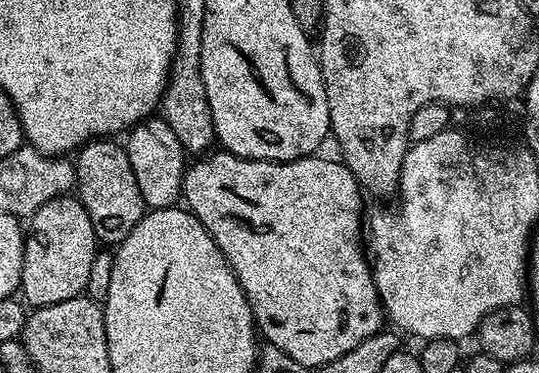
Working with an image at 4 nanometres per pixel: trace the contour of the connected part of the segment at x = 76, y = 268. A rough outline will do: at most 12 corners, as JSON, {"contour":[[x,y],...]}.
{"contour":[[46,202],[27,225],[32,308],[85,295],[98,251],[86,206]]}

